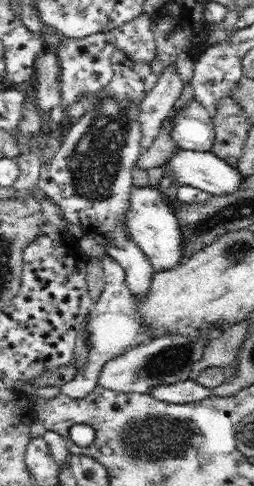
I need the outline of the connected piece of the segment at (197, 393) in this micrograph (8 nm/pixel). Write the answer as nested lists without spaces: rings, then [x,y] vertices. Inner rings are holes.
[[[191,378],[175,384],[153,386],[153,388],[149,388],[149,392],[147,393],[156,399],[177,404],[203,400],[203,398],[212,396],[210,388],[199,384]]]

